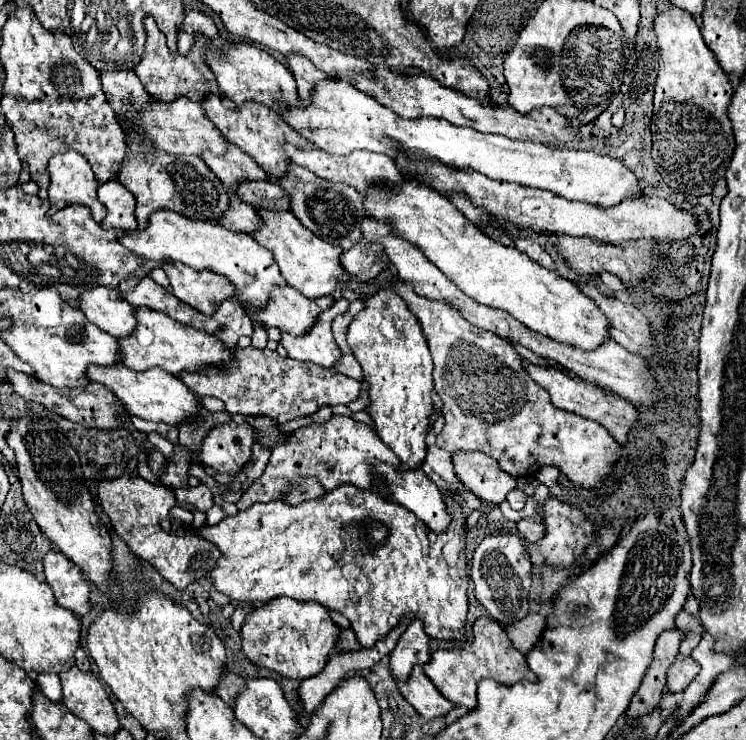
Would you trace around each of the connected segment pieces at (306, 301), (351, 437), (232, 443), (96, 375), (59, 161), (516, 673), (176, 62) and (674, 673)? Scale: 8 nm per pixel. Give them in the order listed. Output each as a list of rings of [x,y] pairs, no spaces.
[[[274,286],[268,304],[260,310],[246,308],[238,294],[234,298],[240,302],[244,314],[250,320],[260,322],[264,326],[274,326],[292,336],[306,334],[312,328],[312,322],[316,322],[316,316],[334,302],[334,296],[322,296],[318,300],[306,298],[290,286]]]
[[[334,414],[328,422],[302,426],[290,432],[288,438],[284,436],[276,450],[272,450],[264,474],[250,484],[250,488],[238,500],[236,508],[248,510],[256,502],[282,500],[284,494],[294,490],[294,486],[300,484],[300,480],[304,478],[316,478],[328,492],[340,484],[352,484],[360,490],[372,490],[376,488],[374,478],[380,478],[390,494],[390,500],[414,512],[422,522],[426,522],[430,530],[442,532],[450,524],[450,514],[446,512],[442,492],[420,468],[400,470],[400,460],[396,458],[396,454],[388,450],[388,446],[376,436],[370,426],[356,422],[350,416],[338,414]]]
[[[216,424],[202,440],[198,458],[218,472],[238,472],[252,458],[252,426]]]
[[[112,364],[112,366],[88,366],[88,380],[100,382],[106,388],[114,392],[120,402],[124,402],[124,410],[128,414],[140,416],[144,420],[152,422],[164,422],[164,424],[180,424],[188,418],[194,418],[198,410],[198,398],[192,394],[174,374],[168,374],[160,368],[150,368],[144,372],[136,372],[126,368],[124,364]]]
[[[68,150],[64,154],[52,156],[48,164],[48,172],[50,172],[48,214],[54,214],[70,204],[82,204],[94,212],[98,222],[104,218],[106,208],[96,196],[98,182],[90,170],[88,160],[82,154]]]
[[[480,616],[474,626],[472,626],[472,642],[468,648],[460,648],[460,650],[436,650],[432,652],[430,662],[424,664],[424,672],[426,676],[432,680],[432,684],[438,688],[438,692],[448,698],[452,704],[460,704],[466,706],[468,710],[472,710],[476,706],[476,684],[482,678],[492,678],[496,682],[502,684],[516,684],[522,678],[526,680],[536,680],[536,676],[530,672],[524,654],[520,654],[510,638],[506,636],[506,632],[500,628],[498,622],[494,622],[488,616]]]
[[[152,16],[144,18],[144,30],[146,30],[144,56],[136,64],[134,72],[140,78],[140,82],[144,84],[144,88],[146,88],[148,94],[152,94],[154,98],[160,98],[160,100],[172,100],[172,98],[186,96],[190,100],[200,102],[204,98],[204,94],[214,92],[214,94],[218,94],[222,98],[222,102],[226,102],[226,106],[230,106],[230,102],[220,92],[212,70],[204,62],[204,46],[206,46],[208,38],[196,36],[194,42],[192,42],[192,48],[188,50],[188,54],[180,54],[180,52],[170,52],[170,48],[166,44],[166,36],[158,30],[158,26],[156,26],[156,22],[154,22]]]
[[[678,654],[676,656],[676,662],[668,668],[668,684],[666,684],[666,690],[670,694],[684,692],[686,686],[694,680],[694,676],[698,672],[700,672],[700,666],[698,666],[698,662],[692,656]]]

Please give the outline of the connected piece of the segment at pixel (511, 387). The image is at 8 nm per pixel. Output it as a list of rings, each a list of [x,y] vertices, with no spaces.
[[[398,278],[384,282],[384,288],[396,290],[406,300],[410,312],[420,320],[426,334],[430,354],[434,358],[434,388],[442,398],[442,416],[446,418],[444,430],[436,438],[438,448],[444,448],[446,452],[480,450],[492,456],[498,466],[514,478],[530,478],[542,466],[556,466],[574,484],[580,484],[584,488],[594,488],[602,482],[602,478],[612,470],[620,456],[620,444],[616,444],[614,438],[598,422],[554,408],[546,390],[536,386],[536,382],[532,382],[524,368],[520,368],[522,358],[514,352],[510,340],[472,326],[446,302],[420,298],[412,290],[412,286],[400,282]]]

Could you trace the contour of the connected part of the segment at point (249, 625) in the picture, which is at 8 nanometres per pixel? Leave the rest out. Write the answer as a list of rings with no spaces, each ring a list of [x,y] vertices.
[[[286,596],[256,606],[256,610],[246,616],[240,630],[242,650],[252,664],[274,670],[292,680],[312,678],[326,666],[338,632],[338,626],[332,622],[324,606],[314,602],[298,602]]]

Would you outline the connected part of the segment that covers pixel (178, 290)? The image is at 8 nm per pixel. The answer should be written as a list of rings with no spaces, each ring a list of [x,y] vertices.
[[[165,261],[162,268],[168,274],[172,294],[204,314],[214,314],[218,304],[236,292],[226,276],[212,270],[198,272],[178,261]]]

